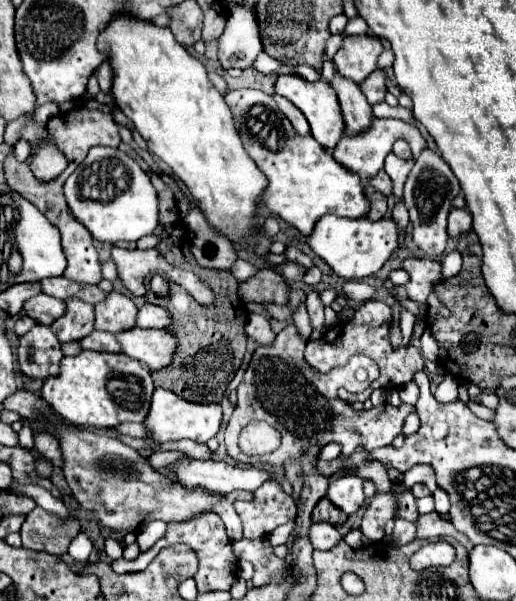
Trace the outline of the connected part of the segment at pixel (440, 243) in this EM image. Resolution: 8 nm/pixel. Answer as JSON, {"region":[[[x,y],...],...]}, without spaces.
{"region":[[[426,148],[420,154],[420,158],[414,162],[414,168],[404,184],[404,204],[410,212],[412,240],[430,258],[438,258],[446,250],[446,240],[448,240],[446,220],[448,220],[448,212],[452,208],[452,200],[458,194],[460,194],[460,182],[454,176],[454,172],[440,158],[440,154]]]}

